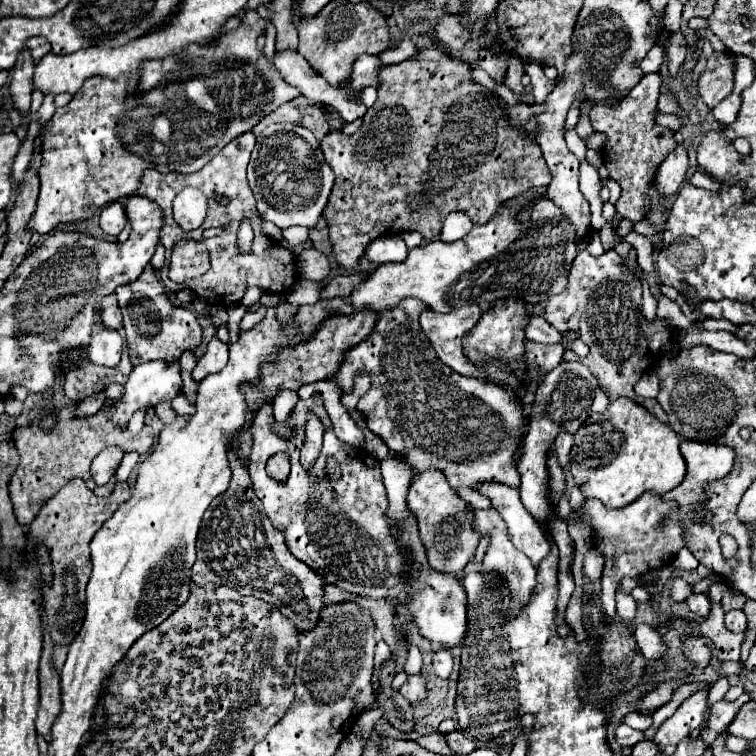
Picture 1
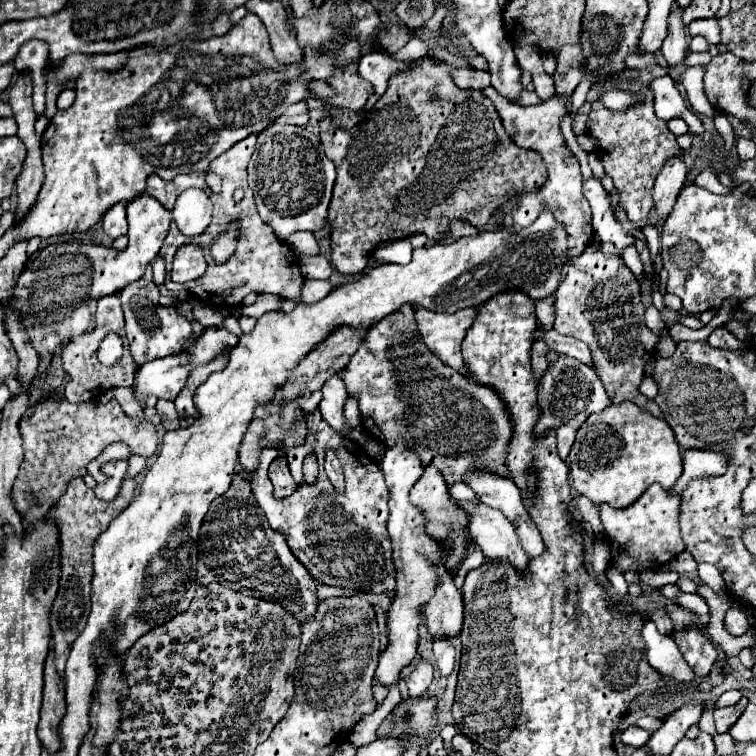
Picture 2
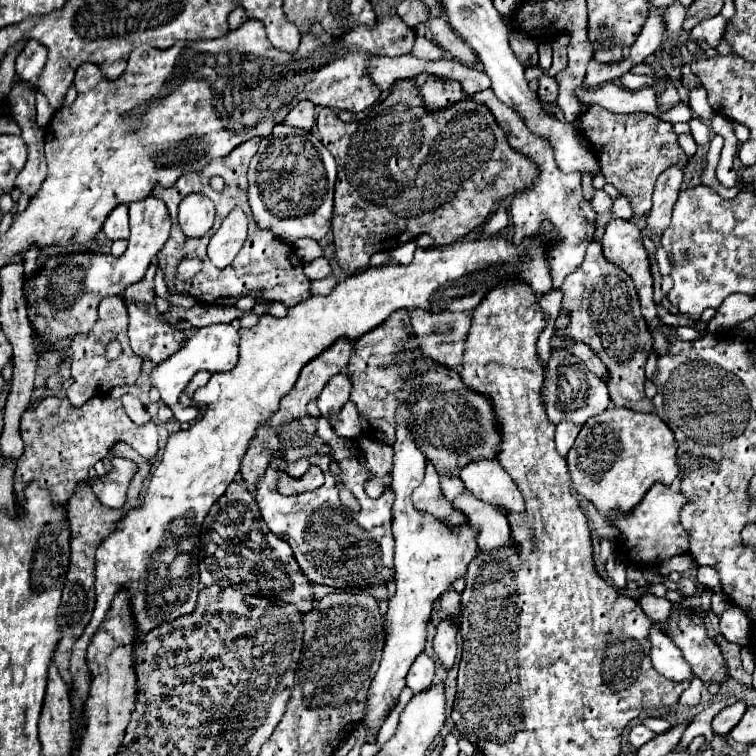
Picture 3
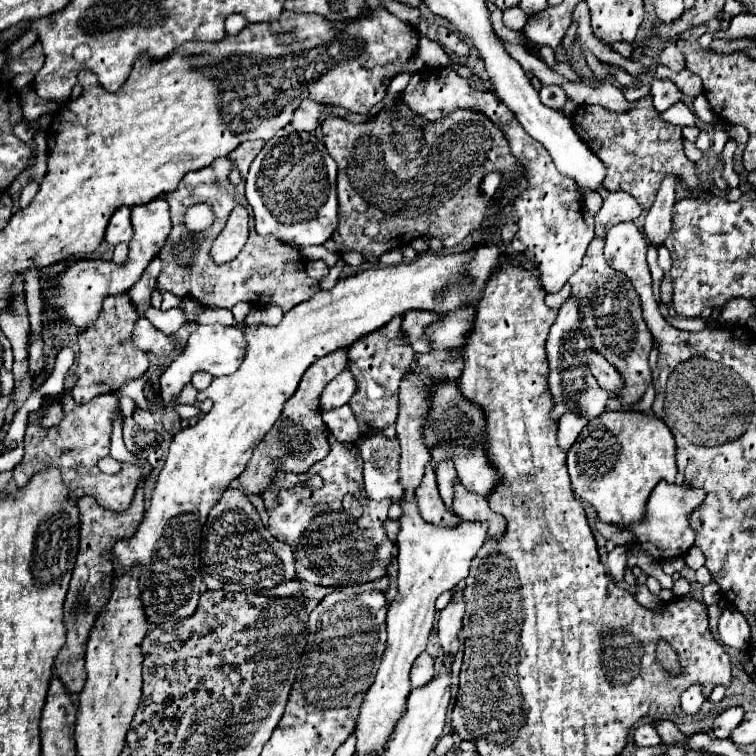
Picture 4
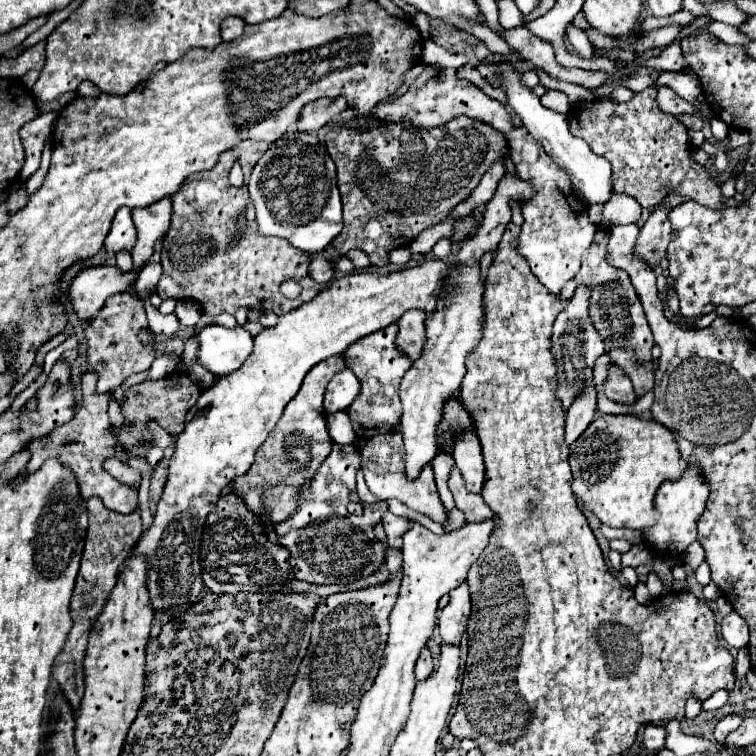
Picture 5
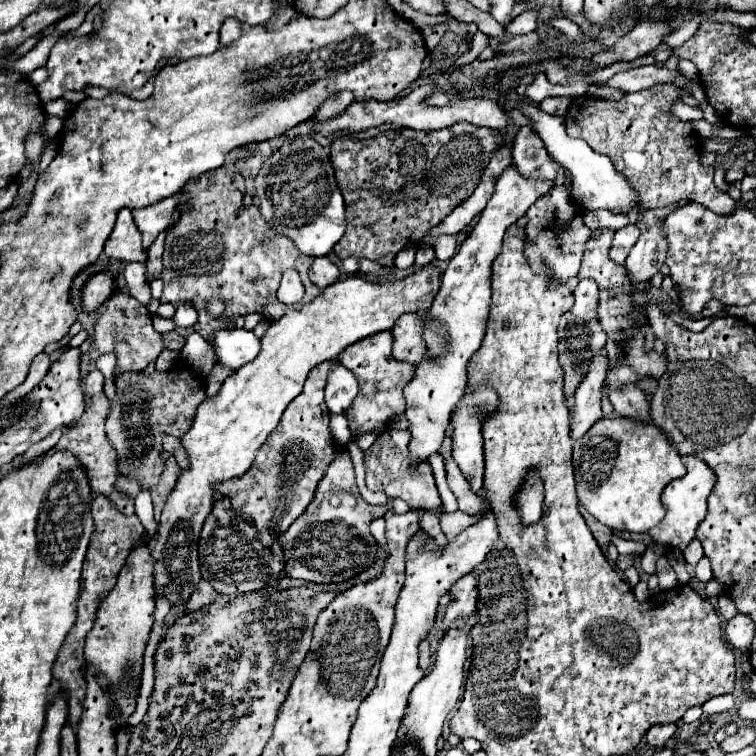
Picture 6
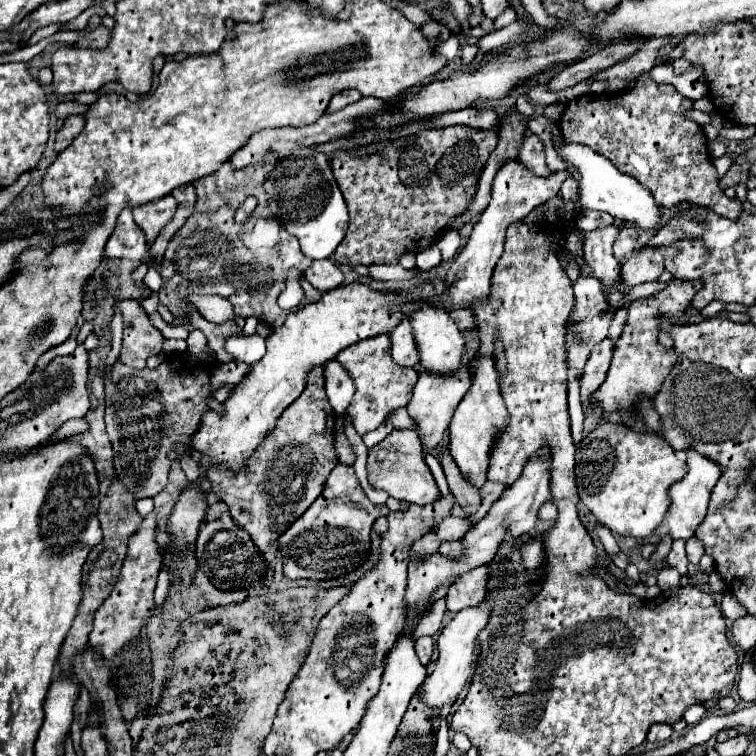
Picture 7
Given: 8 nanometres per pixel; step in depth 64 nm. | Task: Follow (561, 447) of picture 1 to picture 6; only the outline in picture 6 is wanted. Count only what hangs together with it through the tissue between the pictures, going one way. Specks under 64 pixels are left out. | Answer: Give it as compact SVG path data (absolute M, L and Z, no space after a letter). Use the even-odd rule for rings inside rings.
M606 350L598 352L592 358L588 376L582 380L574 394L574 414L570 420L570 438L578 440L588 432L588 428L602 418L600 410L600 396L602 396L602 384L606 380Z

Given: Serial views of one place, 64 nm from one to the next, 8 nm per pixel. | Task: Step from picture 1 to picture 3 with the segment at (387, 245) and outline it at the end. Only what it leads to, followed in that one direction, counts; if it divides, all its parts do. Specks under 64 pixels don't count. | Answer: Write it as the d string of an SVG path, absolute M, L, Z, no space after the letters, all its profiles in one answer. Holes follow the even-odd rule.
M407 242L398 246L398 248L392 248L388 250L388 256L392 262L397 262L398 264L409 264L414 257L414 252L417 246L415 242Z

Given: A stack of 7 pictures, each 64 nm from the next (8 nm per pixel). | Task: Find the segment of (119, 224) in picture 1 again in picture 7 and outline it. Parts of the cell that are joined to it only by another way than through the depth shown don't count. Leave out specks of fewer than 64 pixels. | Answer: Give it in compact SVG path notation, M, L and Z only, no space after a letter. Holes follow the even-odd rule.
M122 210L118 216L116 230L106 242L104 254L110 258L128 258L128 260L148 260L149 245L144 240L144 232L136 226L132 212ZM149 264L148 279L144 279L144 283L152 290L153 294L158 294L162 287L163 279L153 264Z

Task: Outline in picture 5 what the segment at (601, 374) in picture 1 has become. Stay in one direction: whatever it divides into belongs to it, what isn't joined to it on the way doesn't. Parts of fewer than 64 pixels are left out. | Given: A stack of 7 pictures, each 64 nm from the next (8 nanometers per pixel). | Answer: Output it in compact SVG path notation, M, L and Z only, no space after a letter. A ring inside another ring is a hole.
M598 230L588 252L582 256L582 268L574 276L578 286L588 286L592 290L590 294L590 320L598 334L610 334L610 338L602 338L606 346L606 354L612 358L616 366L620 366L626 376L632 380L634 394L640 398L648 390L652 390L654 384L654 372L652 372L652 356L650 350L654 346L652 332L648 328L648 322L642 312L642 302L638 294L634 292L628 274L624 270L612 268L606 262L606 244L608 244L608 232Z

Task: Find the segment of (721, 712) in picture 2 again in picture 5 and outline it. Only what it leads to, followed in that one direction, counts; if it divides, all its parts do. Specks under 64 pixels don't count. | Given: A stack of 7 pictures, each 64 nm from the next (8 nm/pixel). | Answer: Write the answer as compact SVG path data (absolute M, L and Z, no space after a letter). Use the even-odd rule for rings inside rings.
M728 714L728 716L724 716L722 720L718 720L718 724L716 724L716 728L714 728L714 738L716 738L718 742L724 742L726 736L728 736L732 730L736 730L740 724L742 724L742 716L740 716L740 714Z

